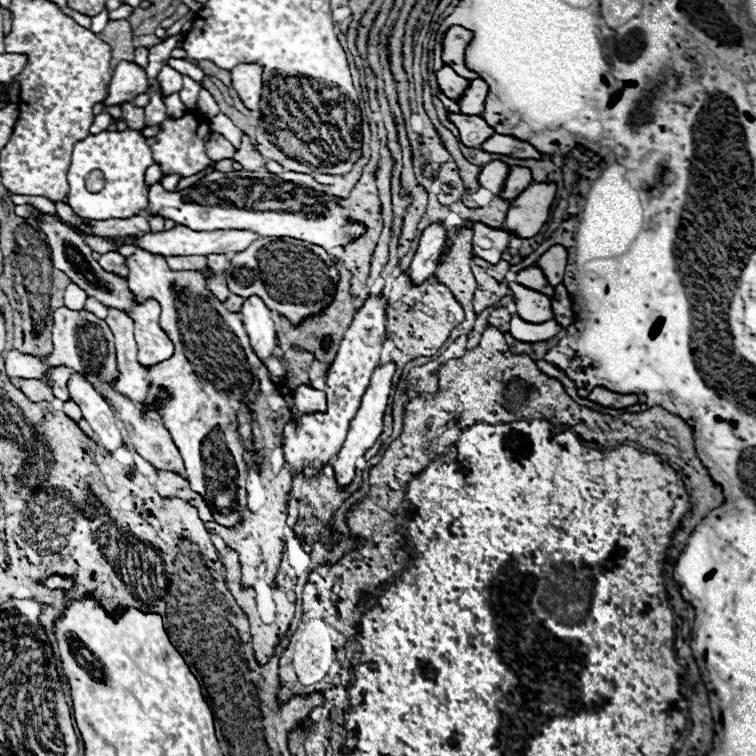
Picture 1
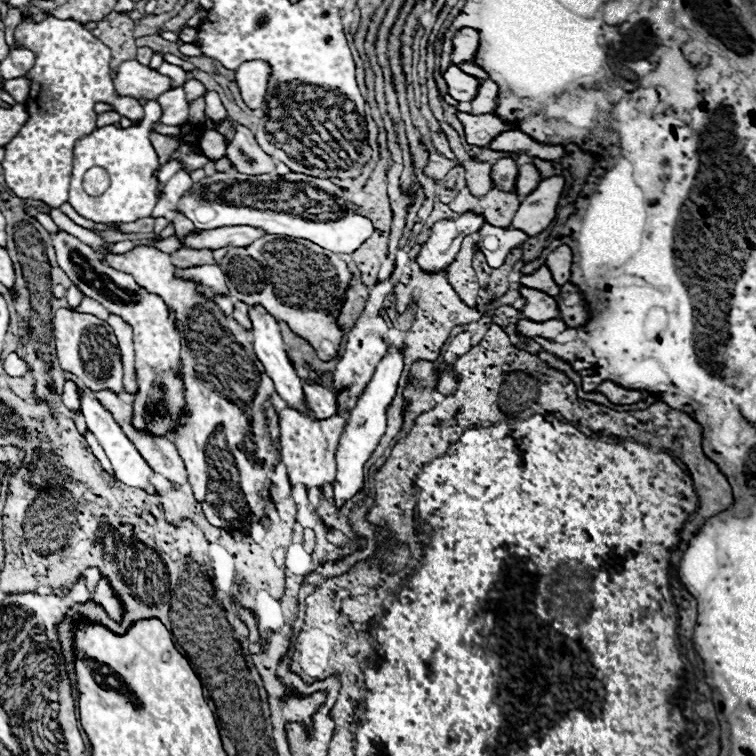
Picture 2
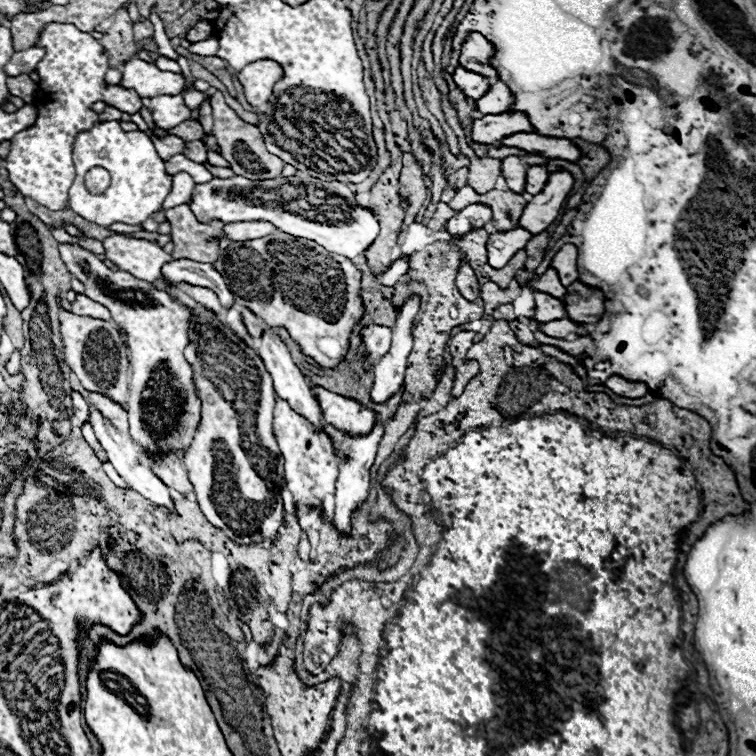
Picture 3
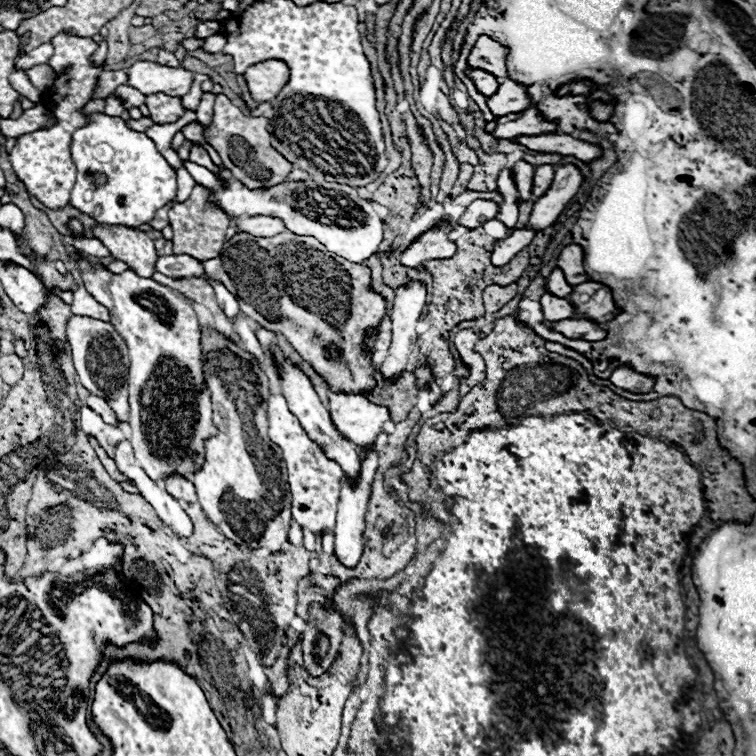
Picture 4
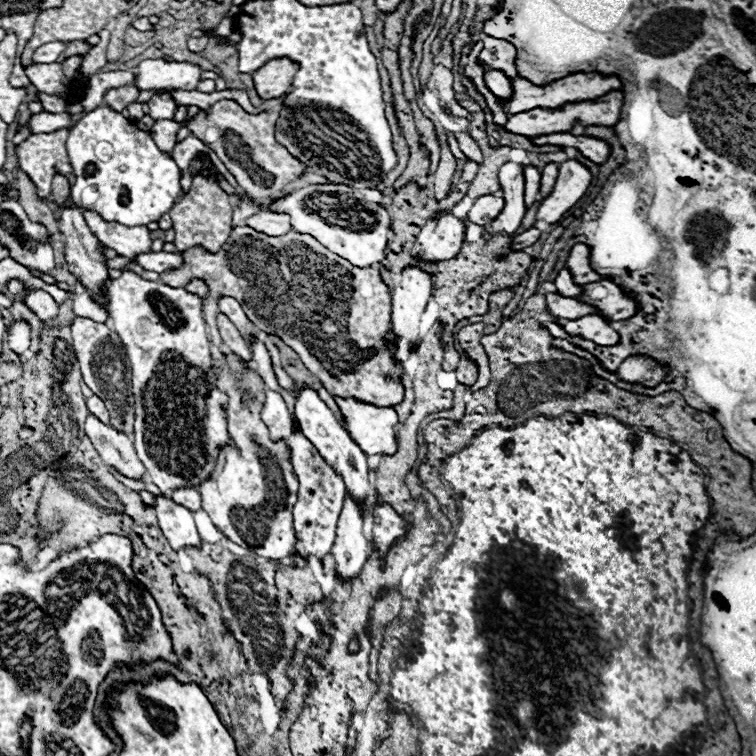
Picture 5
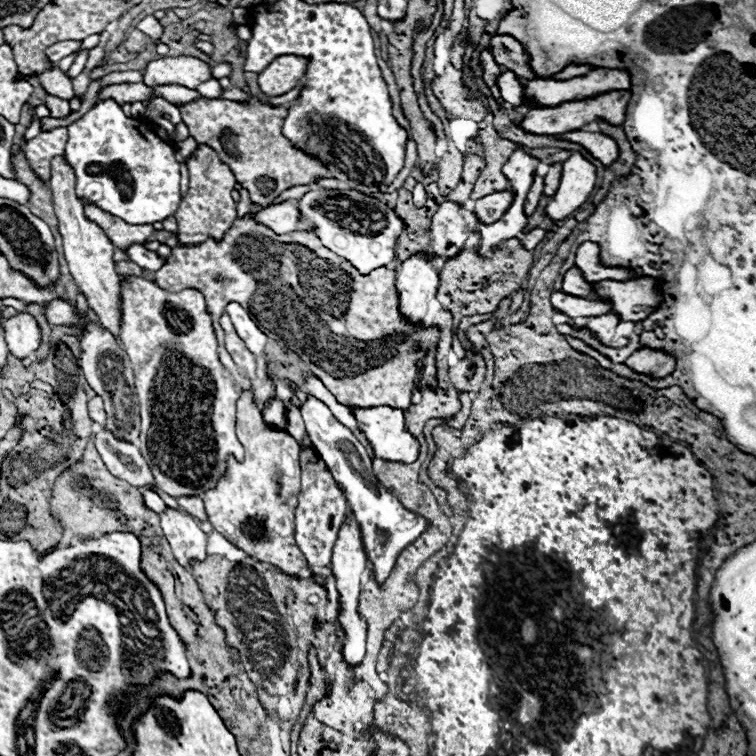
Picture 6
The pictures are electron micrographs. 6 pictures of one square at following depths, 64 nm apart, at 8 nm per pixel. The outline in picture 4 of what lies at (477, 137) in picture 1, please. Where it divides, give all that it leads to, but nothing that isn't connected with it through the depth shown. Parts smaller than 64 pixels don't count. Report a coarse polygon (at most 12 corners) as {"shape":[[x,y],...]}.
{"shape":[[534,108],[488,120],[484,130],[498,140],[552,132],[556,126]]}

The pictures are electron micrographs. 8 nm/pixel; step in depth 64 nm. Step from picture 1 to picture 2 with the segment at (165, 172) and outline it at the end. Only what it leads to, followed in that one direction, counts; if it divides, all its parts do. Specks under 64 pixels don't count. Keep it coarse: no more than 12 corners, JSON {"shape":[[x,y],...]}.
{"shape":[[196,126],[178,140],[170,160],[180,160],[184,172],[204,168],[208,158],[200,152],[202,128]]}

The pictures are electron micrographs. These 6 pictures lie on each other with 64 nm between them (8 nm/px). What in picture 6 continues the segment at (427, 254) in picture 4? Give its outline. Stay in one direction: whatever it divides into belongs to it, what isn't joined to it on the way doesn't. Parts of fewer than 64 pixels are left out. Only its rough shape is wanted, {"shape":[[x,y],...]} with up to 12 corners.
{"shape":[[444,202],[430,222],[434,256],[456,256],[478,224]]}

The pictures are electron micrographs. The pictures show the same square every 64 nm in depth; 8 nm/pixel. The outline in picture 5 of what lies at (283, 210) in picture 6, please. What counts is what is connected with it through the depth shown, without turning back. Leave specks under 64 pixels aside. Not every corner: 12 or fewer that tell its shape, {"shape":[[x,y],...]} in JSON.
{"shape":[[258,212],[244,220],[256,232],[282,236],[292,230],[290,218]]}

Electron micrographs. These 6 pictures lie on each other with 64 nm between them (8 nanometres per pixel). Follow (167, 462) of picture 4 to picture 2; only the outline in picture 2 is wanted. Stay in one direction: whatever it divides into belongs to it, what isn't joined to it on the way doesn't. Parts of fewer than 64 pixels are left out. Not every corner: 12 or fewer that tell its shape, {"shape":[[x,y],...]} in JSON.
{"shape":[[50,234],[56,264],[132,324],[140,392],[134,426],[170,434],[184,404],[180,338],[168,306]]}

